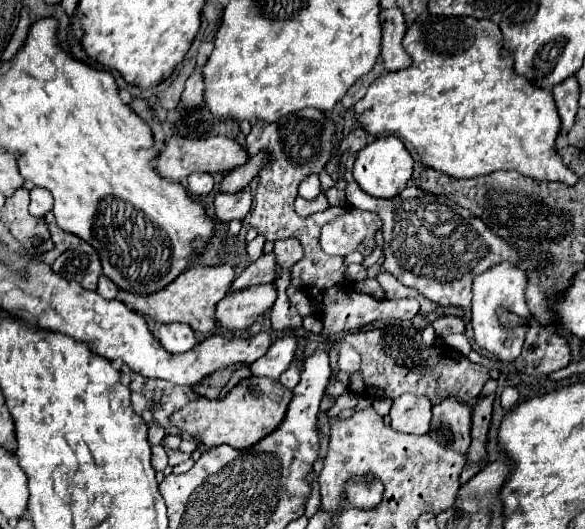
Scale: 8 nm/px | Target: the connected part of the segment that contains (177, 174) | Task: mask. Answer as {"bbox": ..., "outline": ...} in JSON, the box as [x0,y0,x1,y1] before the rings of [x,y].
{"bbox":[153,134,247,182],"outline":[[[173,134],[167,144],[163,146],[163,150],[155,156],[153,160],[153,168],[159,170],[159,176],[173,180],[173,182],[185,182],[187,176],[191,172],[229,172],[241,164],[247,162],[247,150],[241,148],[235,140],[225,138],[225,136],[213,136],[213,138],[193,138],[193,136],[179,136]]]}

